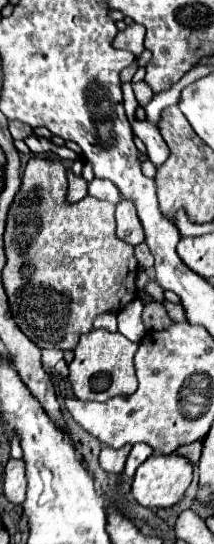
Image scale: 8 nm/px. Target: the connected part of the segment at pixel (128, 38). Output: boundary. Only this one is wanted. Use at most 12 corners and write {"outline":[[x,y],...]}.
{"outline":[[133,23],[119,31],[113,47],[143,53],[145,27]]}

